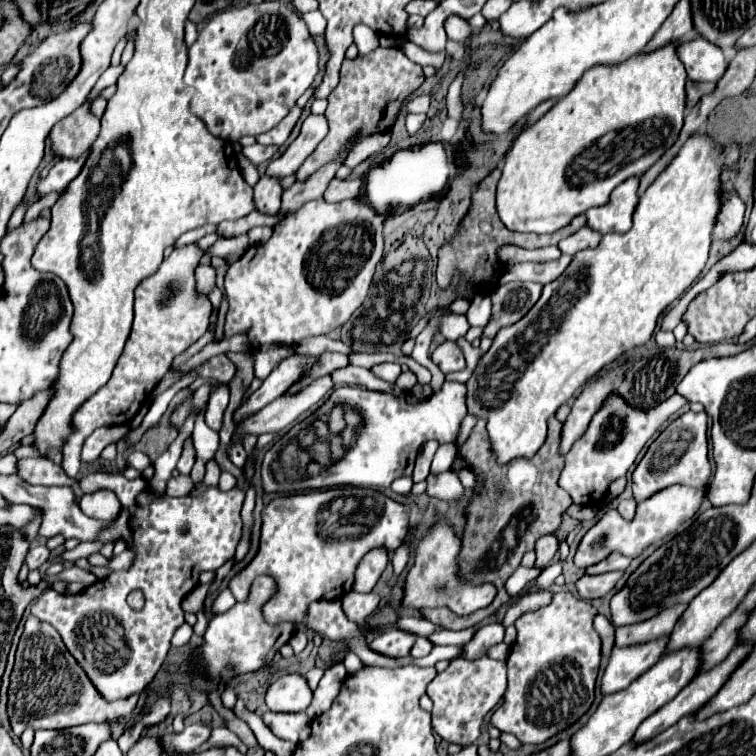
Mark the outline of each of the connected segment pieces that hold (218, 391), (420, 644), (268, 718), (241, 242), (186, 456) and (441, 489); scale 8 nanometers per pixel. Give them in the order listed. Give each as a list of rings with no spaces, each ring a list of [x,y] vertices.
[[[210,384],[210,420],[206,420],[210,428],[220,430],[222,412],[228,406],[228,398],[230,398],[228,384]]]
[[[418,636],[418,640],[414,642],[414,646],[412,646],[412,652],[410,652],[410,656],[414,656],[414,658],[422,658],[422,656],[426,656],[430,650],[432,650],[432,642],[426,638],[426,636]]]
[[[270,710],[262,714],[264,724],[272,730],[274,736],[288,740],[292,744],[300,744],[306,740],[311,733],[311,719],[306,716],[306,712],[296,712],[296,714],[272,714]]]
[[[236,236],[236,238],[220,238],[214,246],[210,246],[206,250],[206,254],[216,254],[216,256],[228,256],[228,254],[236,254],[240,256],[244,250],[248,250],[248,236]]]
[[[188,436],[184,440],[184,450],[182,450],[182,456],[180,456],[176,468],[180,470],[180,474],[190,474],[194,462],[196,462],[196,448],[194,448],[194,442],[192,442],[192,436]]]
[[[442,472],[438,476],[428,476],[428,496],[446,500],[446,502],[458,502],[464,496],[464,486],[460,484],[458,476],[454,472]]]

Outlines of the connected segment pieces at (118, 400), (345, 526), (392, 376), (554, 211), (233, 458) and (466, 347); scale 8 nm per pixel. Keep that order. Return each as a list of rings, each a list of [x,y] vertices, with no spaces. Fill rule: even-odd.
[[[196,244],[174,248],[174,252],[168,258],[164,258],[160,268],[138,284],[134,304],[134,326],[124,346],[124,352],[118,358],[118,364],[112,372],[112,378],[80,406],[74,418],[74,432],[64,444],[62,468],[68,476],[76,476],[80,472],[84,440],[100,426],[130,424],[130,420],[144,406],[160,378],[170,370],[174,356],[184,352],[206,332],[212,304],[206,296],[196,294],[194,278],[194,268],[198,266],[202,254],[204,250],[196,248]]]
[[[330,488],[330,490],[314,490],[314,492],[300,492],[290,496],[276,496],[270,500],[262,510],[262,536],[260,548],[252,562],[242,568],[230,582],[228,588],[238,602],[242,602],[256,576],[268,574],[278,582],[278,592],[268,600],[264,606],[264,620],[270,624],[280,624],[284,620],[300,620],[310,602],[316,600],[338,600],[352,590],[354,584],[354,570],[360,558],[370,552],[372,548],[386,546],[388,550],[396,550],[408,532],[408,506],[402,506],[388,496],[372,490],[372,488]],[[330,502],[342,502],[338,506],[336,522],[330,518]]]
[[[382,363],[375,365],[371,368],[371,371],[379,378],[394,384],[398,378],[400,370],[398,370],[398,364],[394,363]]]
[[[680,42],[668,44],[660,50],[654,50],[650,54],[638,54],[632,56],[630,60],[622,62],[620,66],[594,66],[590,68],[578,82],[576,86],[568,92],[568,96],[560,98],[536,124],[532,124],[528,130],[524,130],[518,140],[514,142],[512,150],[508,152],[504,166],[502,166],[502,178],[498,182],[498,194],[496,194],[496,204],[498,204],[498,214],[502,218],[502,222],[510,228],[510,230],[518,230],[518,232],[536,232],[536,234],[550,234],[562,226],[566,226],[574,216],[586,212],[588,208],[594,206],[604,206],[608,204],[608,198],[612,194],[612,190],[626,182],[628,178],[640,178],[678,138],[680,128],[682,128],[682,120],[684,120],[684,100],[686,100],[686,92],[684,92],[684,84],[686,84],[686,70],[684,64],[680,62],[680,58],[676,56],[676,46]]]
[[[233,444],[229,452],[230,461],[239,468],[245,464],[247,453],[242,444]]]
[[[458,338],[456,344],[460,346],[460,350],[464,352],[464,358],[466,358],[466,364],[468,364],[468,370],[474,370],[476,364],[480,362],[482,358],[482,350],[480,348],[474,348],[466,338]]]

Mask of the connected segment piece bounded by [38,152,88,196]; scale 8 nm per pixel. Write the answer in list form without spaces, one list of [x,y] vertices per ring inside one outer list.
[[[88,152],[76,160],[60,160],[52,166],[50,174],[46,178],[38,180],[38,194],[40,196],[48,196],[52,192],[62,192],[82,170],[84,160],[86,160]]]

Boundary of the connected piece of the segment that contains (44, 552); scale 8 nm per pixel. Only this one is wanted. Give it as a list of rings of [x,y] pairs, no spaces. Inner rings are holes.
[[[46,544],[32,546],[30,552],[28,552],[28,556],[26,556],[26,564],[28,564],[28,568],[30,568],[30,570],[40,568],[40,566],[48,560],[48,554],[50,554],[50,550],[48,550]]]

